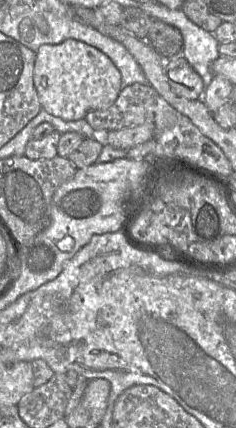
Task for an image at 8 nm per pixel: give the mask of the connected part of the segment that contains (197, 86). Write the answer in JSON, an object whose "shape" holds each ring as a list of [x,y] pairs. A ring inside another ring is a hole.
{"shape":[[[182,55],[165,60],[165,73],[176,94],[188,100],[203,100],[203,80],[187,60]]]}

